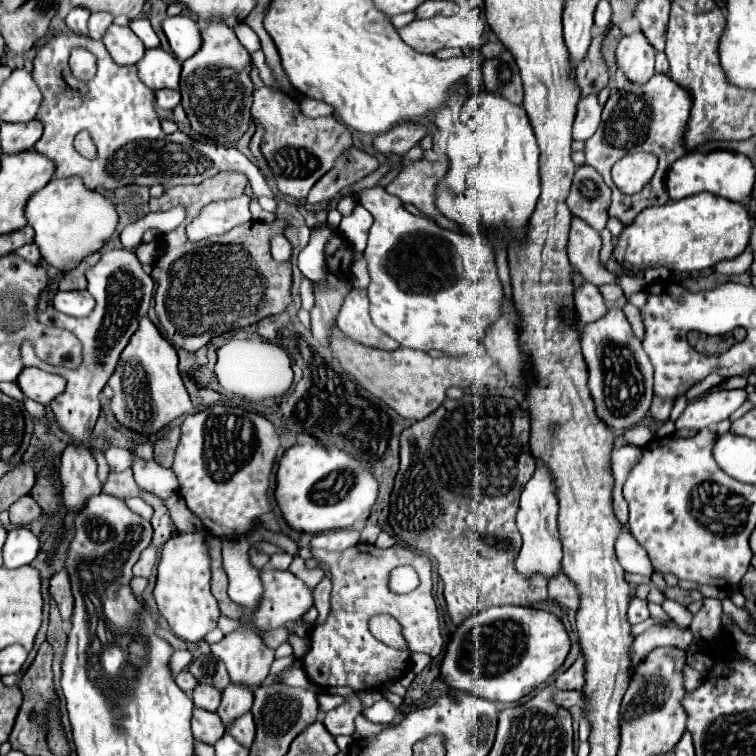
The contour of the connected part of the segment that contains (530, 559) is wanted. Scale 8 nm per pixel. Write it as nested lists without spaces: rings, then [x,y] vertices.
[[[534,458],[534,460],[536,460],[536,472],[532,474],[532,478],[528,480],[528,484],[522,490],[520,510],[516,516],[516,524],[518,524],[518,530],[524,540],[522,550],[516,558],[516,570],[526,578],[532,574],[544,574],[546,578],[552,578],[562,570],[560,568],[562,546],[560,546],[558,524],[556,524],[558,496],[556,496],[552,472],[548,472],[548,468],[546,468],[546,464],[542,464],[542,460],[538,460],[538,458]]]

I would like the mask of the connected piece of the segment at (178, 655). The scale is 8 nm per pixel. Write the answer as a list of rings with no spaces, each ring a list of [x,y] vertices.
[[[176,650],[176,652],[172,654],[172,660],[170,660],[172,674],[178,674],[178,672],[184,670],[190,662],[192,662],[192,652],[190,652],[190,650]]]

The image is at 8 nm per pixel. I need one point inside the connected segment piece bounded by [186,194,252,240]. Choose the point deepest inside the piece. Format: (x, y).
(216, 218)

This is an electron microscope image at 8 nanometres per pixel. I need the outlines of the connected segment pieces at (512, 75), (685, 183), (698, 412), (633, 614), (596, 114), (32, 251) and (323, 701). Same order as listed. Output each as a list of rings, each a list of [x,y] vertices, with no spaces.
[[[504,48],[500,56],[484,60],[482,76],[484,76],[484,84],[488,90],[500,92],[504,98],[508,98],[514,104],[522,104],[524,90],[520,82],[520,72],[508,48]]]
[[[730,150],[694,152],[678,158],[666,174],[666,192],[672,200],[682,200],[700,192],[710,192],[734,202],[746,202],[754,188],[754,166],[746,156]]]
[[[722,390],[722,392],[708,394],[706,398],[694,400],[674,420],[676,430],[716,428],[716,424],[720,420],[726,420],[744,400],[746,400],[746,390]]]
[[[634,596],[632,602],[630,602],[630,608],[628,608],[628,620],[630,624],[638,624],[638,622],[644,622],[648,618],[648,602]]]
[[[596,96],[582,98],[578,102],[578,114],[574,120],[572,138],[584,142],[590,136],[594,136],[594,132],[598,130],[598,124],[600,124],[600,114],[602,114],[602,106],[598,104]]]
[[[30,244],[30,246],[20,248],[20,250],[18,250],[18,256],[24,258],[26,262],[30,262],[30,264],[38,264],[38,262],[40,262],[40,252],[39,249],[36,248],[36,244]]]
[[[318,694],[318,704],[320,704],[320,710],[322,712],[330,712],[334,710],[336,706],[344,704],[346,698],[344,696],[334,696],[334,694]]]

